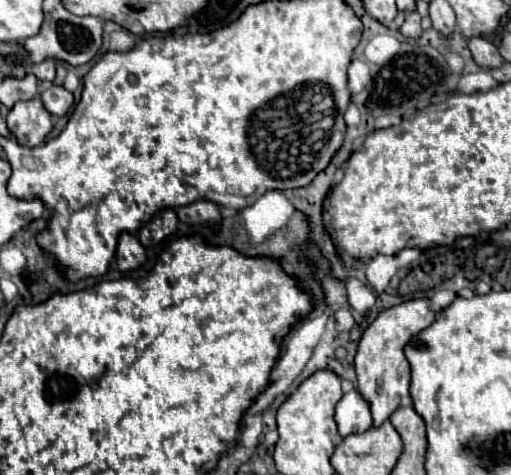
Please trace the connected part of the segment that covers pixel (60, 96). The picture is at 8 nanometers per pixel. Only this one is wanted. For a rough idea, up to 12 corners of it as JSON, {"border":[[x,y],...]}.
{"border":[[61,85],[41,93],[51,115],[67,115],[73,107],[73,93]]}

